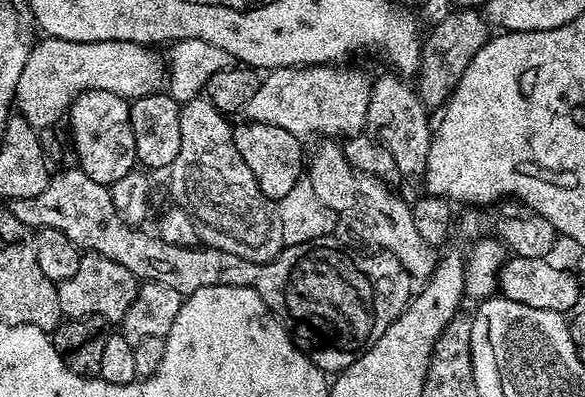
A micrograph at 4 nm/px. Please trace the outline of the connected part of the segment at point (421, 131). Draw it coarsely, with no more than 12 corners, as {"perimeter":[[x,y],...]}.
{"perimeter":[[383,74],[371,82],[367,126],[422,175],[433,122],[416,87]]}

